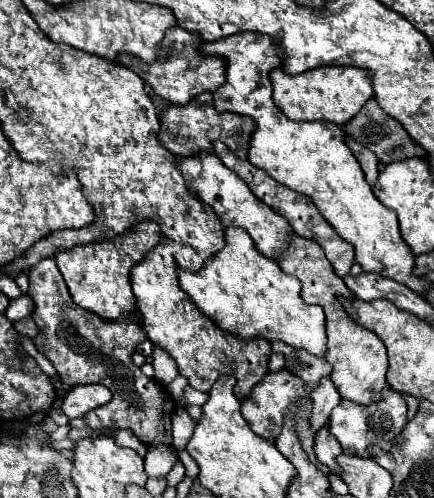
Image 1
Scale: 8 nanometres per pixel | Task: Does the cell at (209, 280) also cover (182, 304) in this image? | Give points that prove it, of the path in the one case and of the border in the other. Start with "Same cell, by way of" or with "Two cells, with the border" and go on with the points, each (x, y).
Two cells, with the border (178, 267), (178, 283), (189, 294), (195, 306), (205, 316), (209, 316), (211, 320), (214, 320), (217, 326), (233, 333)

